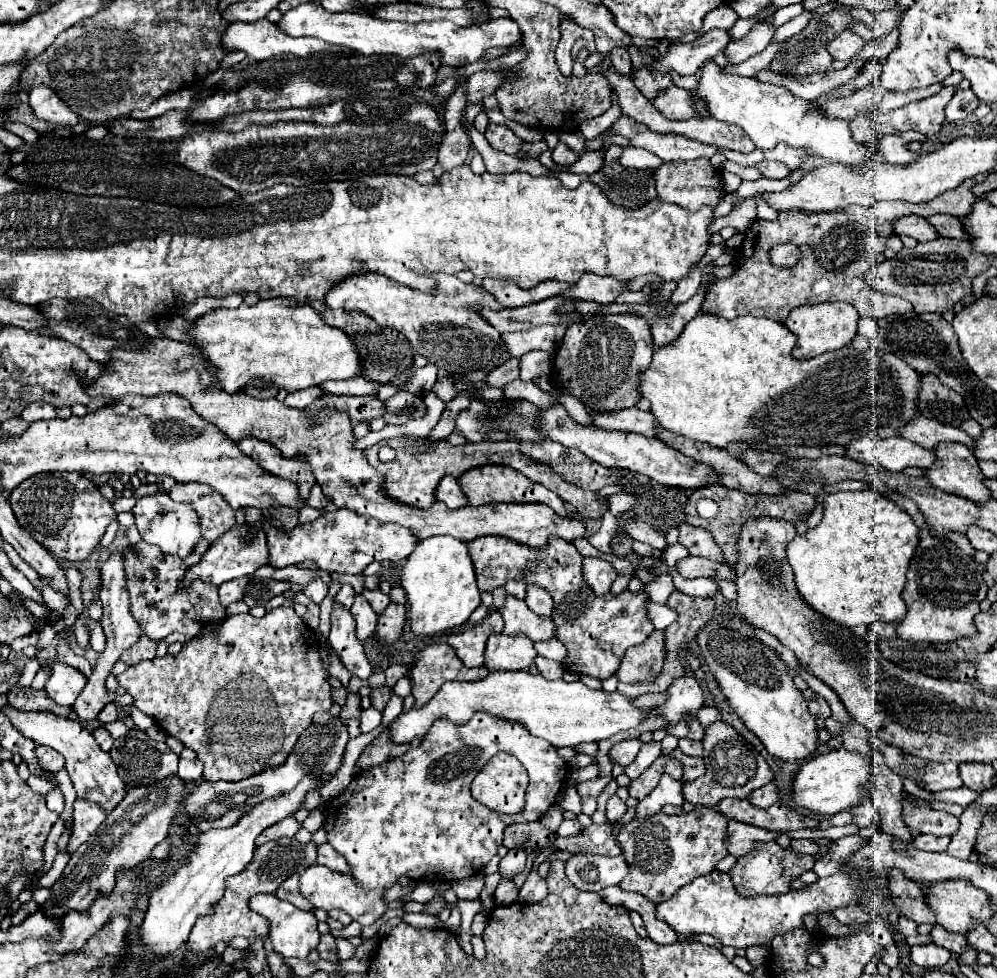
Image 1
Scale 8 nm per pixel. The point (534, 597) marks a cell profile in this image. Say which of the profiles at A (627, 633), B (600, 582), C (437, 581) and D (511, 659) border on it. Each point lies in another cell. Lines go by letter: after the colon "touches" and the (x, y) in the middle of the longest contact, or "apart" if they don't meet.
A: touches (548, 593)
B: apart
C: apart
D: apart

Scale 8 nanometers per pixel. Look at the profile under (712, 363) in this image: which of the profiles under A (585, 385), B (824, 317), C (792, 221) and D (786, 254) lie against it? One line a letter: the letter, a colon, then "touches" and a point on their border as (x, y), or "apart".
A: touches (643, 373)
B: touches (796, 342)
C: touches (741, 315)
D: apart

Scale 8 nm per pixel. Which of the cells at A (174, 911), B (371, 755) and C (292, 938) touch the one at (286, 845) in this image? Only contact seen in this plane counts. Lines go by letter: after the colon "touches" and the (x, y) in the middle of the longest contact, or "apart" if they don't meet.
A: touches (222, 894)
B: apart
C: touches (260, 913)

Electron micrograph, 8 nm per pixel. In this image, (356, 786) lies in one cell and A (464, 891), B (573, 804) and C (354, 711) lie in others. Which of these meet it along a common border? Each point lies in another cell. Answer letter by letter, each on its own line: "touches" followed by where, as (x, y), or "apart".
A: touches (466, 878)
B: touches (560, 794)
C: apart

